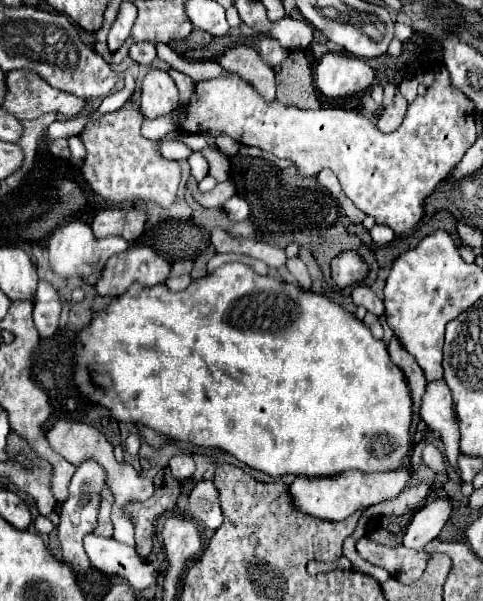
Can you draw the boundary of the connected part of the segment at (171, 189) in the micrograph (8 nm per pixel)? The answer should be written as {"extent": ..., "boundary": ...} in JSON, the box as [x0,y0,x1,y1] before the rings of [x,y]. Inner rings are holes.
{"extent":[78,98,180,208],"boundary":[[[132,98],[114,112],[96,120],[90,118],[78,134],[86,148],[80,172],[88,188],[110,204],[152,202],[160,208],[170,208],[180,184],[180,164],[178,160],[168,160],[160,154],[162,140],[148,140],[142,136],[142,122],[142,108]]]}

